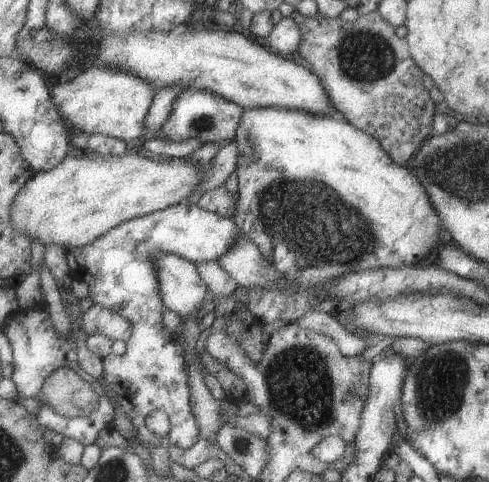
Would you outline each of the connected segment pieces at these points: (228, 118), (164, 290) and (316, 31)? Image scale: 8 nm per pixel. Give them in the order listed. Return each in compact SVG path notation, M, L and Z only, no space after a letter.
M191 87L184 90L174 100L170 117L161 129L161 134L171 142L196 138L196 140L202 140L204 143L220 144L222 147L224 144L235 140L242 114L244 114L242 106L226 100L226 98L222 98L210 90Z
M159 254L154 262L156 274L158 274L158 283L160 288L160 297L167 311L176 312L180 318L192 316L192 312L199 312L202 308L204 298L209 293L206 282L202 280L196 265L176 254Z
M294 9L290 18L300 30L298 54L310 64L310 72L320 78L330 104L345 121L376 138L398 166L410 165L418 148L434 134L435 108L429 90L423 84L425 73L414 63L408 42L396 36L396 28L390 22L385 22L379 11L349 21L340 17L326 18L322 12L303 16Z

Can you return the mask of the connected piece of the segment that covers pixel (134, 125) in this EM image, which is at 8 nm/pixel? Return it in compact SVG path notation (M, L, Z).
M94 66L88 68L86 72L79 71L75 79L68 79L54 87L53 100L61 114L68 118L74 127L80 128L82 133L87 132L89 135L105 135L124 141L138 140L140 142L146 130L146 116L148 116L157 89L148 80L142 80L130 72Z

